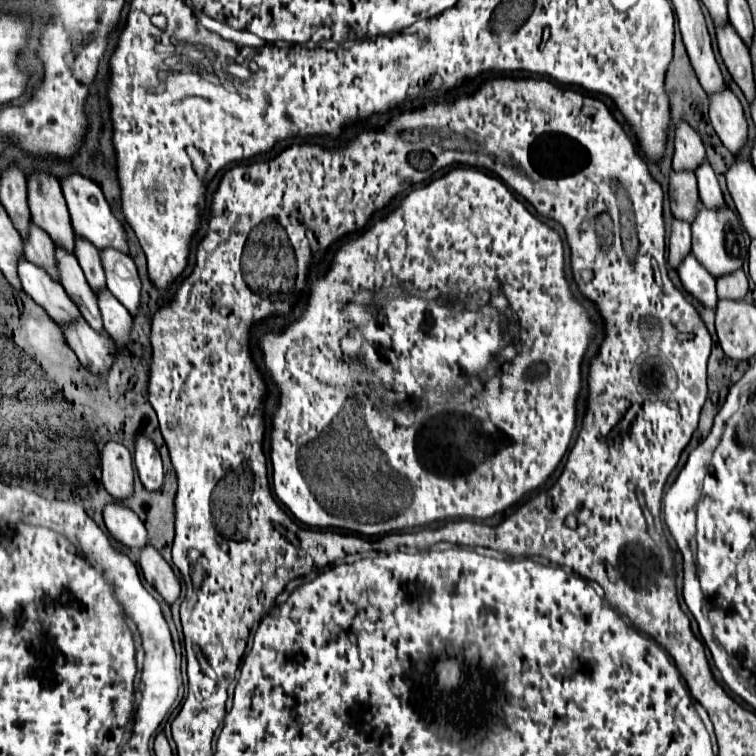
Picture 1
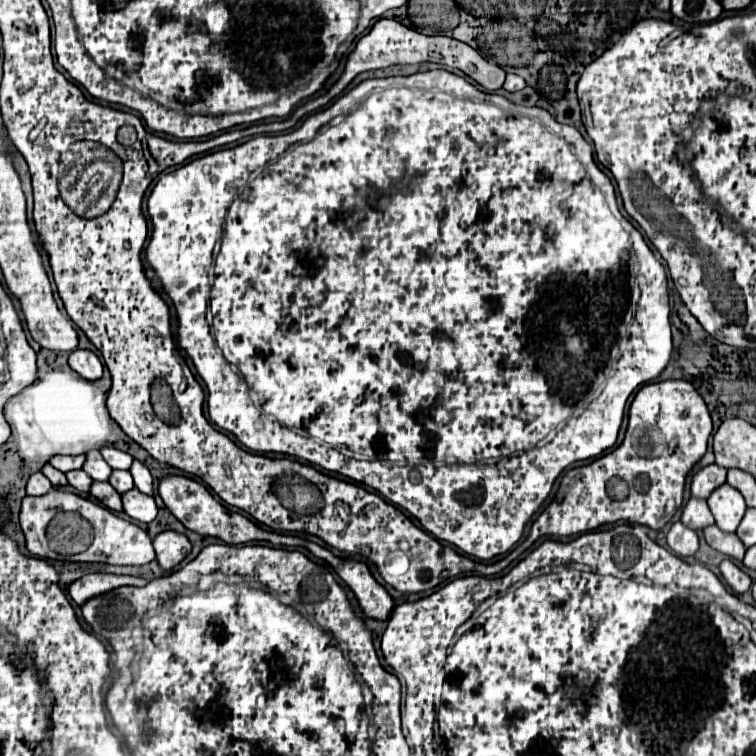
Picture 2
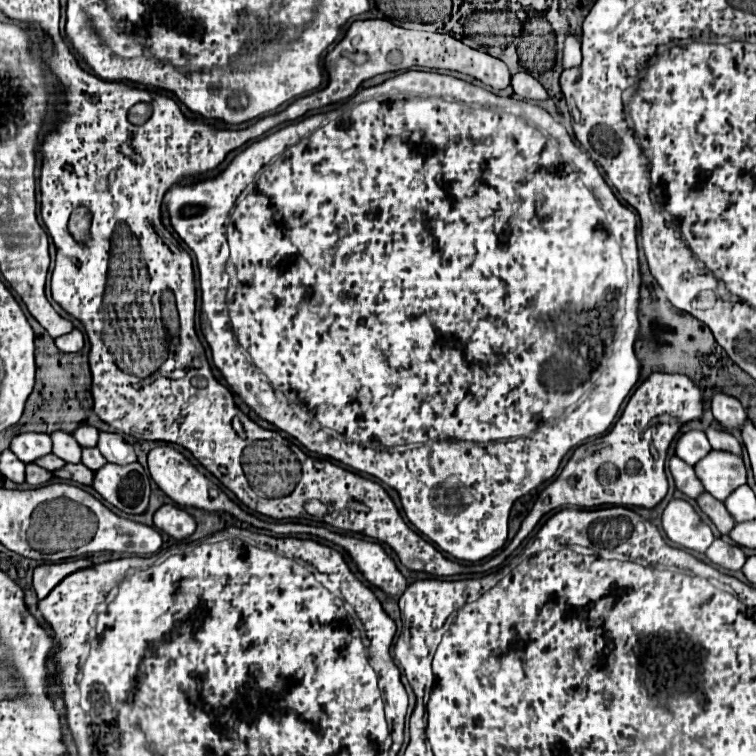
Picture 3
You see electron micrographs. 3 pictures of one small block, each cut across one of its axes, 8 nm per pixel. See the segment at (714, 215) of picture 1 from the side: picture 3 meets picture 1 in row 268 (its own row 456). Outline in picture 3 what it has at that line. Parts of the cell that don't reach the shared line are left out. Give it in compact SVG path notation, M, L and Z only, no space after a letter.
M712 450L694 466L694 470L706 492L720 502L724 502L730 492L734 492L734 488L746 484L744 462L740 456L734 456L730 452Z

